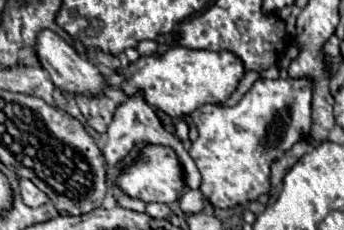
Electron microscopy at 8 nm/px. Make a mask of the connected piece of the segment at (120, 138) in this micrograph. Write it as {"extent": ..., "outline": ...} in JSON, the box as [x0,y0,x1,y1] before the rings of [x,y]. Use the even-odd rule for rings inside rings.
{"extent":[103,95,201,211],"outline":[[[141,95],[129,97],[125,103],[121,103],[121,105],[117,107],[117,113],[115,113],[115,117],[113,117],[113,121],[111,121],[109,129],[107,129],[107,137],[109,137],[109,139],[107,139],[107,145],[105,145],[103,155],[105,155],[105,161],[107,161],[107,177],[109,177],[109,181],[111,181],[111,191],[113,191],[113,197],[115,197],[115,201],[117,201],[117,205],[121,205],[121,207],[125,207],[125,209],[133,209],[133,211],[145,211],[145,203],[143,203],[141,199],[129,197],[129,195],[127,195],[125,191],[121,191],[121,187],[117,185],[117,177],[119,177],[119,173],[121,173],[121,161],[123,161],[123,159],[127,157],[127,153],[135,147],[135,143],[141,143],[141,141],[171,147],[171,149],[177,153],[177,159],[181,161],[185,173],[189,173],[189,187],[191,187],[191,189],[199,189],[199,185],[201,185],[201,175],[199,175],[199,171],[197,171],[193,159],[189,157],[187,149],[183,147],[183,141],[163,129],[161,121],[157,119],[155,109],[149,107],[149,105],[145,103],[145,99],[141,99]]]}

